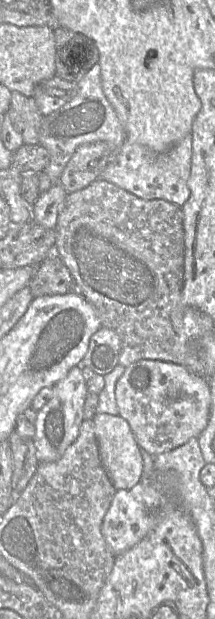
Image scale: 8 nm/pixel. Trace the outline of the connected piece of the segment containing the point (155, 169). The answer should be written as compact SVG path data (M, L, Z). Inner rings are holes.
M192 132L165 152L155 152L126 139L119 151L101 172L99 179L144 200L161 199L182 207L190 196L188 179L191 171Z

